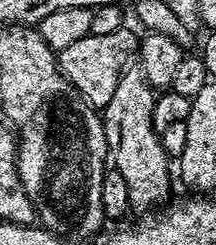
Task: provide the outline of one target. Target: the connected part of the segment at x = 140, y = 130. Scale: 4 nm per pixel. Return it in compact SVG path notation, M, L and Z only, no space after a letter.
M127 69L116 85L116 93L112 93L112 101L108 101L108 105L100 111L109 162L113 170L124 177L130 205L135 212L146 211L149 207L161 208L170 195L172 160L164 149L161 134L152 125L155 98L155 88L148 85L141 70Z

